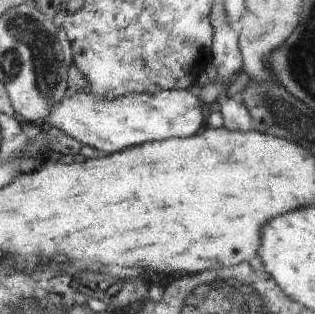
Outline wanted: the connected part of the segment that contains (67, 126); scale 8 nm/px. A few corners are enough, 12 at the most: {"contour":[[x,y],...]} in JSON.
{"contour":[[189,89],[69,91],[43,126],[113,154],[193,136]]}

